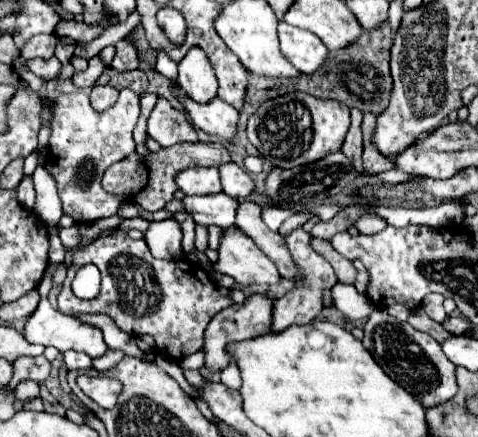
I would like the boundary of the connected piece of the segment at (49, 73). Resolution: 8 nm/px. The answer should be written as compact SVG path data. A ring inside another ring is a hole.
M32 58L28 60L28 68L40 76L40 78L54 78L60 72L60 60L58 58Z

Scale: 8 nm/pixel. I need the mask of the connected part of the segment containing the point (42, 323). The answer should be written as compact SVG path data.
M46 272L38 285L38 292L41 296L38 308L36 312L32 312L32 316L28 316L26 320L26 326L24 326L24 336L30 344L42 344L42 346L54 346L58 348L60 352L66 352L66 350L78 350L78 352L86 352L88 356L92 358L98 358L102 356L108 348L102 340L102 332L94 326L88 326L88 324L82 324L78 318L74 316L64 316L60 310L52 308L48 300L49 291L52 288L52 274Z

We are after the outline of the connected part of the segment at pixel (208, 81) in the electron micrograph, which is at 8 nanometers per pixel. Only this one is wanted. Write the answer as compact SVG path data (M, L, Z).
M190 48L188 54L178 62L178 84L196 102L208 102L216 96L218 80L212 72L210 60L200 48Z

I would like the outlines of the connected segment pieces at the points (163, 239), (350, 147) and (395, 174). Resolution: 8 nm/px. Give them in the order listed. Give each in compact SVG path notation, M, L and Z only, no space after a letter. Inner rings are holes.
M174 218L152 222L148 232L144 234L144 240L156 258L166 260L180 260L182 258L182 230L180 224Z
M350 110L350 112L352 112L352 124L350 124L346 140L342 144L342 150L346 152L346 156L352 160L352 164L358 170L358 168L362 168L362 130L360 130L362 114L356 110Z
M393 168L392 170L389 170L387 172L384 172L375 176L375 178L381 180L382 182L388 182L392 184L405 182L415 177L418 177L418 176L406 174L396 168Z

